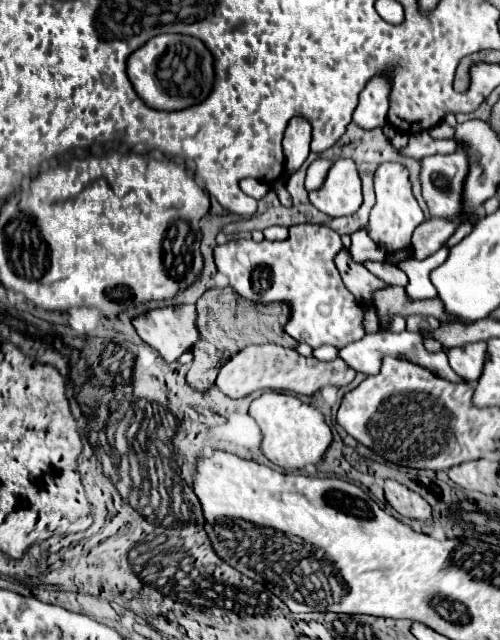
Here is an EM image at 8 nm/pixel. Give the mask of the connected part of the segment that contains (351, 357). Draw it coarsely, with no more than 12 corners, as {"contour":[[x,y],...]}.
{"contour":[[374,332],[338,352],[352,370],[376,372],[382,356],[424,366],[420,332]]}

